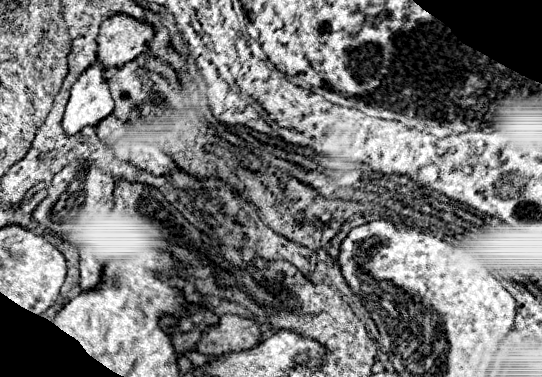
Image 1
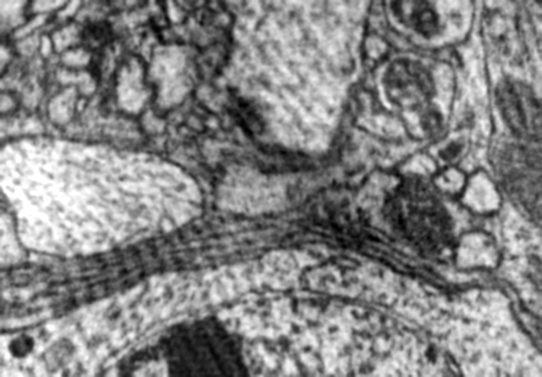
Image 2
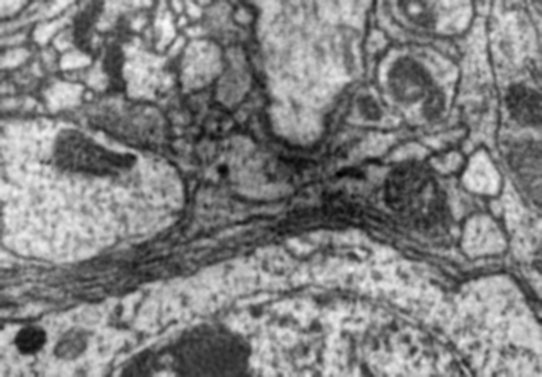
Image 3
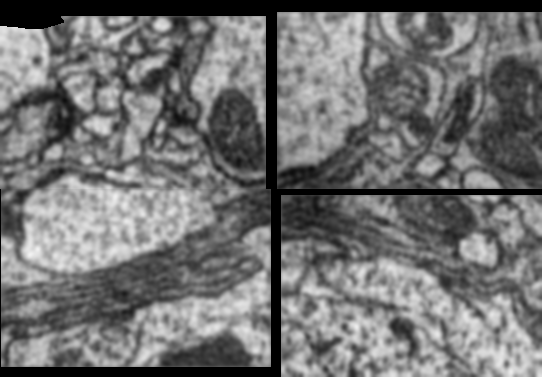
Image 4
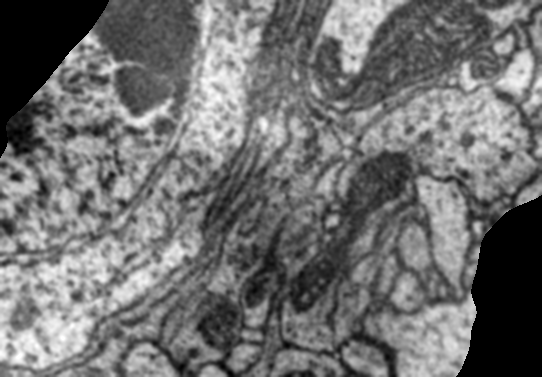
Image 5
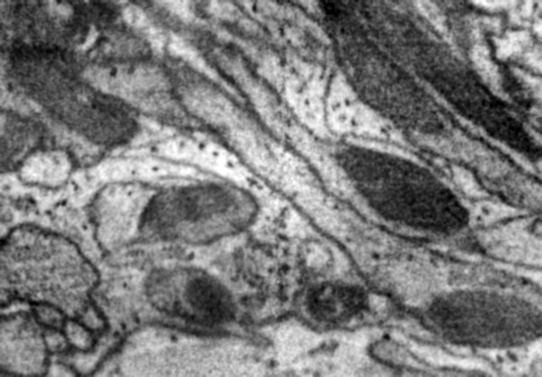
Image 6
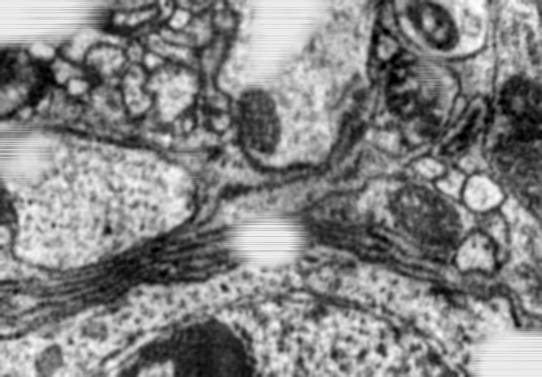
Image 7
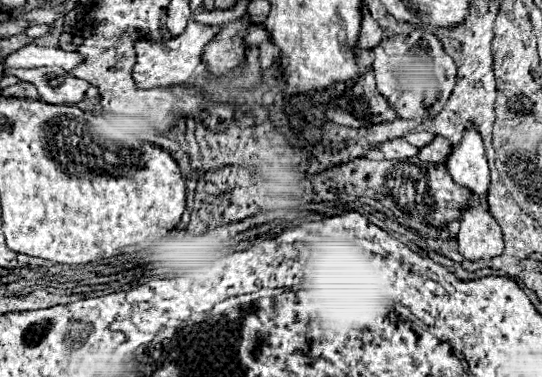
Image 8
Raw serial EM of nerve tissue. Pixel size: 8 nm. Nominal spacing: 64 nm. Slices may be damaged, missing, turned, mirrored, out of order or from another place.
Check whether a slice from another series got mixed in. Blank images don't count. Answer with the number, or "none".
6

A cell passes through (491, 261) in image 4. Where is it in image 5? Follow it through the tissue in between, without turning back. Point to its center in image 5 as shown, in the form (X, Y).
(145, 366)

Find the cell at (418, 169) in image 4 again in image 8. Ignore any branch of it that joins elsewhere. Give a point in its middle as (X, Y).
(397, 150)

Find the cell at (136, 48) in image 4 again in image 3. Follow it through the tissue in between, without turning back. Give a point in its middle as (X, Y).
(202, 61)

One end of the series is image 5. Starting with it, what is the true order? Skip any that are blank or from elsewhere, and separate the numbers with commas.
5, 1, 8, 3, 2, 7, 4

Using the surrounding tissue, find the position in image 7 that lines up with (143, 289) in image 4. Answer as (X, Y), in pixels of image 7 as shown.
(128, 285)

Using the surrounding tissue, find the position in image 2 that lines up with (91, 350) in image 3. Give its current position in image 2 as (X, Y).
(84, 352)

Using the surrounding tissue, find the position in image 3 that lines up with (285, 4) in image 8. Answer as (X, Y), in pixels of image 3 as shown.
(282, 7)

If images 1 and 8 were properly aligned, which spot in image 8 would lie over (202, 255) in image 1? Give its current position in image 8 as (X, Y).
(293, 92)

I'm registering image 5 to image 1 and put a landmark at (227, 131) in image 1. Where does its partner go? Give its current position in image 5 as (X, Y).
(212, 235)

